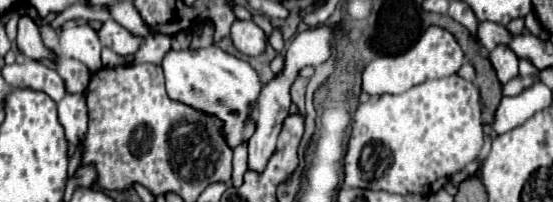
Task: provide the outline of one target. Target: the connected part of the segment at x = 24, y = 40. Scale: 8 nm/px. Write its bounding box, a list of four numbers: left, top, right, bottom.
[17,16,57,62]

